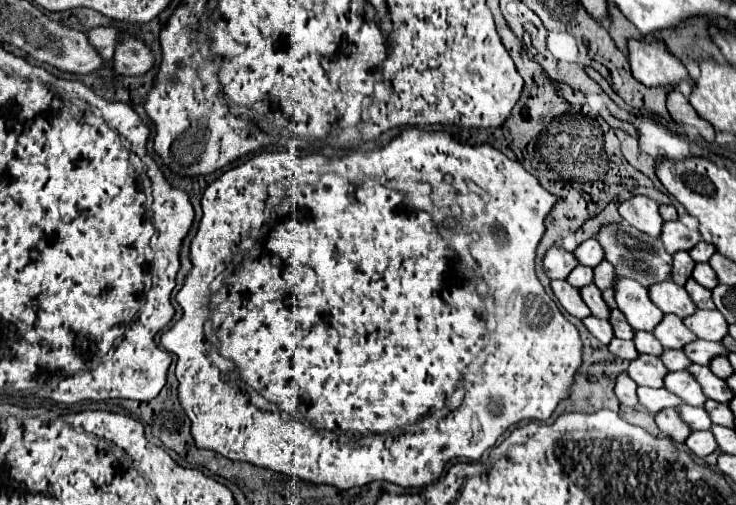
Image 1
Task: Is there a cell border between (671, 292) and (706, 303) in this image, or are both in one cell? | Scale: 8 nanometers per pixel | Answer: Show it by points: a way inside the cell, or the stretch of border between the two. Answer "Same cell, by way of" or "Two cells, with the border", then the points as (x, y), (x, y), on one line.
Two cells, with the border (684, 286), (684, 288), (687, 290), (687, 293), (691, 296), (691, 299), (693, 299), (693, 301), (695, 302), (695, 305), (697, 305), (698, 309)

